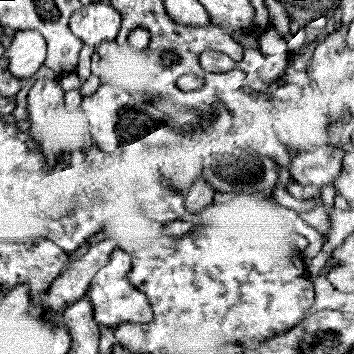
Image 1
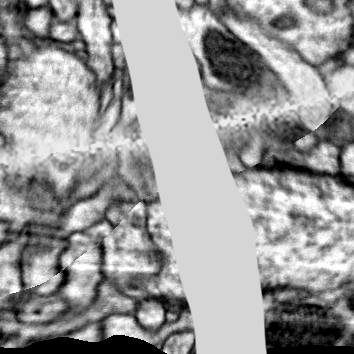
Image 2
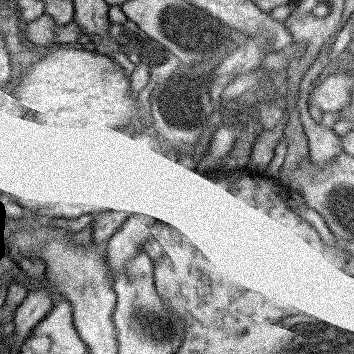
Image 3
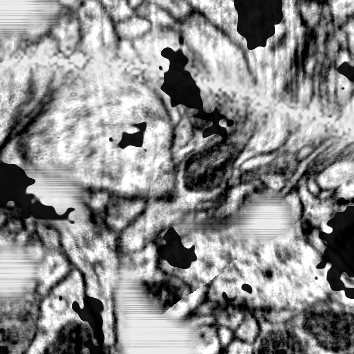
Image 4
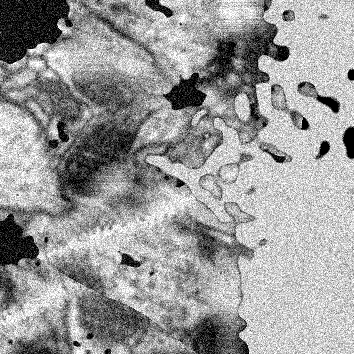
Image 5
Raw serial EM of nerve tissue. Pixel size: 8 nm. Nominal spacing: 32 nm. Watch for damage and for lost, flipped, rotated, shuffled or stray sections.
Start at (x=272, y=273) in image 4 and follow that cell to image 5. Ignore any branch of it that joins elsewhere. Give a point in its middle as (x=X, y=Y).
(x=159, y=281)

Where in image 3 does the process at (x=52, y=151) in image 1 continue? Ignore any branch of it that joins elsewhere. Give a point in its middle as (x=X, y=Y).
(x=92, y=13)

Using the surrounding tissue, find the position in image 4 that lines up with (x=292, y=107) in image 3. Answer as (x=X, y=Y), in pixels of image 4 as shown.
(x=295, y=181)

